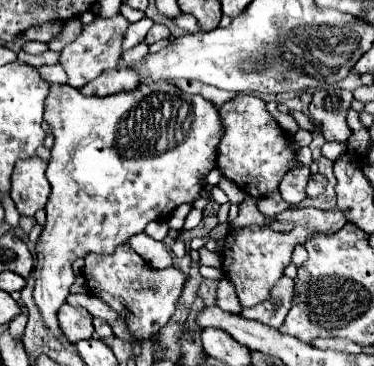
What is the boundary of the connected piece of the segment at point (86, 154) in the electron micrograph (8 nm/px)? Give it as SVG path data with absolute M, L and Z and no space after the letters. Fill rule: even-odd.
M145 78L143 84L139 84L135 90L129 92L121 92L121 94L111 94L105 98L97 98L97 96L83 96L77 88L71 88L67 84L53 84L51 92L47 96L47 118L45 122L51 126L53 134L55 134L55 144L51 146L51 160L47 166L47 180L51 184L51 196L49 202L45 206L47 212L47 220L45 220L45 228L37 240L37 264L35 264L35 302L43 314L43 320L47 324L47 328L53 334L61 336L59 324L57 324L57 310L65 304L65 298L69 296L69 286L75 282L73 278L73 262L77 258L83 258L91 252L95 254L109 254L115 250L115 246L125 244L131 236L143 232L143 228L151 222L151 220L169 220L171 212L179 206L179 204L191 204L193 200L199 198L199 192L203 190L201 180L215 168L215 158L217 158L217 144L223 138L223 126L217 114L217 108L213 102L205 100L199 94L187 94L183 90L179 90L175 84L169 82L155 82L151 78Z

